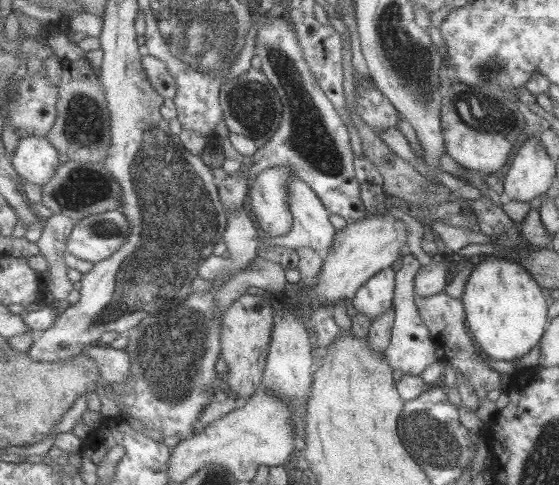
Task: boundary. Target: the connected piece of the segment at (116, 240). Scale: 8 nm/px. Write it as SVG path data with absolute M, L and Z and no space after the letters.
M111 209L77 222L67 245L73 256L96 264L117 253L130 230L130 221L121 209Z

